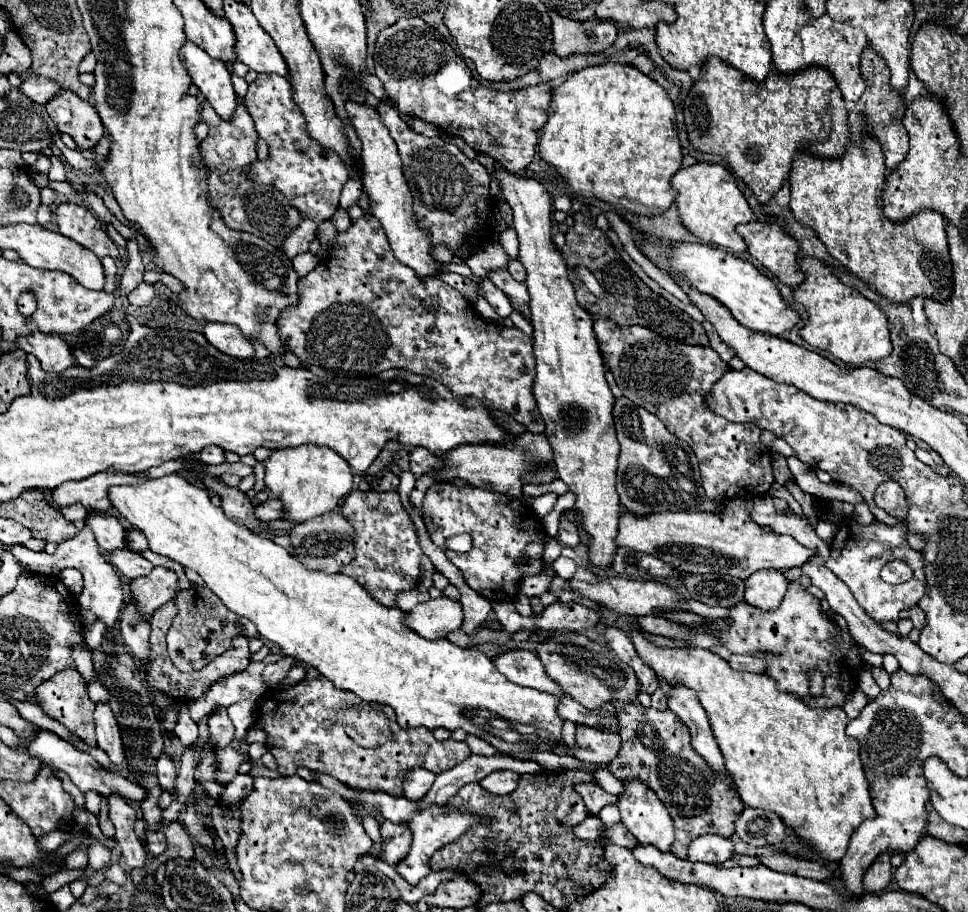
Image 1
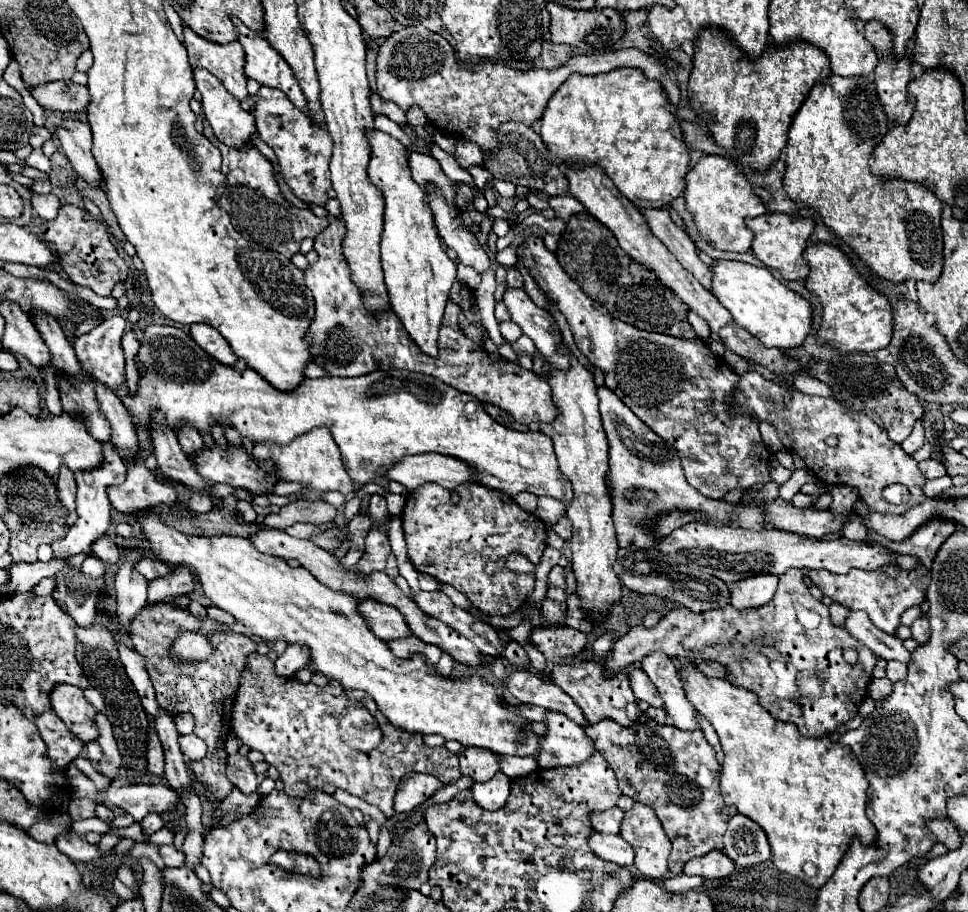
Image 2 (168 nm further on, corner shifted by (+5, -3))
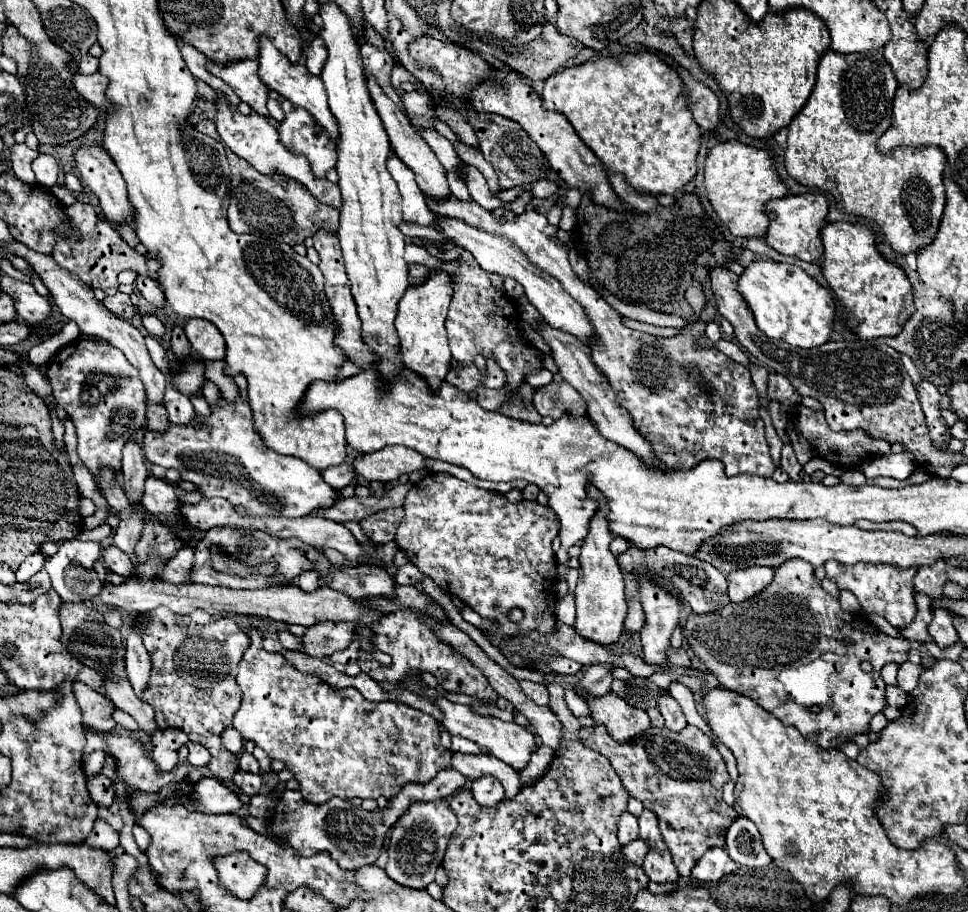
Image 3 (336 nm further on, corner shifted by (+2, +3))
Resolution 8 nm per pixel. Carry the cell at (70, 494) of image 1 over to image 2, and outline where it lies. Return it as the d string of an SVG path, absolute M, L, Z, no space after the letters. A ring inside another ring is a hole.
M140 461L136 465L128 465L128 475L122 485L108 487L108 497L112 507L122 513L176 503L174 487L168 483L158 483L152 471L148 471Z

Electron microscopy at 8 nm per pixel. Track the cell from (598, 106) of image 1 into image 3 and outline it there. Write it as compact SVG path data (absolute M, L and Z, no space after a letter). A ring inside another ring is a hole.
M635 53L635 57L617 57L615 61L589 61L589 63L583 63L583 65L563 69L563 71L551 75L545 81L541 99L543 99L543 109L557 111L557 113L565 115L567 121L577 131L577 135L585 141L587 147L591 147L591 151L601 159L601 163L611 173L621 173L625 177L625 181L637 191L643 191L643 193L649 193L649 195L673 195L679 189L683 189L697 173L695 157L697 157L697 151L699 151L699 145L701 145L699 125L695 125L695 121L691 117L691 111L687 109L687 101L683 101L683 85L679 85L679 77L675 77L675 73L671 73L671 69L667 69L667 63L659 57L655 57L653 53Z

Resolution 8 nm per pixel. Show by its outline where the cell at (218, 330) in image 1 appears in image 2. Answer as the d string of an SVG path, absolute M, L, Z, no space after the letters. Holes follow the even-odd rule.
M192 325L190 327L190 335L218 363L224 363L224 365L230 365L232 367L238 361L236 355L232 353L232 349L228 347L226 339L214 327L208 327L208 325Z

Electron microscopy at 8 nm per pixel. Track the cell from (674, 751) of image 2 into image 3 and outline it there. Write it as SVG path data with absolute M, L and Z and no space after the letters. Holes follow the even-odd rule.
M595 725L581 727L581 737L587 747L611 761L629 795L655 811L679 875L689 877L695 861L707 849L725 845L725 831L739 815L721 797L721 787L729 779L725 761L701 729L687 725L683 731L673 733L667 727L649 727L643 735L619 743L609 735L607 727Z

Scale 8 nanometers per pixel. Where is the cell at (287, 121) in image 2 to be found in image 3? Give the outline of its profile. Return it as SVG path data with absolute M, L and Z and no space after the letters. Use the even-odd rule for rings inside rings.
M279 97L279 105L285 113L285 119L277 125L281 143L291 153L305 155L315 177L325 177L327 171L335 167L335 143L307 109L293 105L285 97Z

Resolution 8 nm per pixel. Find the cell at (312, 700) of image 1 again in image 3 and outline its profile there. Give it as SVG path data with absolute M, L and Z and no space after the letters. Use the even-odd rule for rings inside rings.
M249 631L251 645L239 661L239 687L243 701L233 717L233 727L243 739L253 741L271 759L279 759L299 781L299 791L309 803L325 803L331 797L341 799L377 799L395 797L409 781L429 781L441 769L451 769L453 751L441 745L439 723L405 703L367 701L355 687L331 689L321 677L299 673L281 653L267 653L261 645L261 633Z

